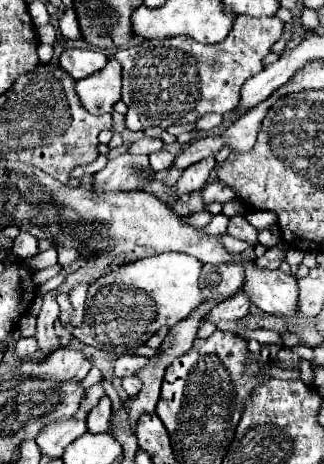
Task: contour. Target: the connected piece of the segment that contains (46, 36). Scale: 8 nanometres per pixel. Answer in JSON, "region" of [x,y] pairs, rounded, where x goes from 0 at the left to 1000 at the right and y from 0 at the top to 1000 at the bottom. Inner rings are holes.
{"region":[[[139,52],[139,56],[114,60],[108,69],[114,69],[120,91],[133,91],[133,95],[164,95],[170,91],[170,60],[157,52]]]}

